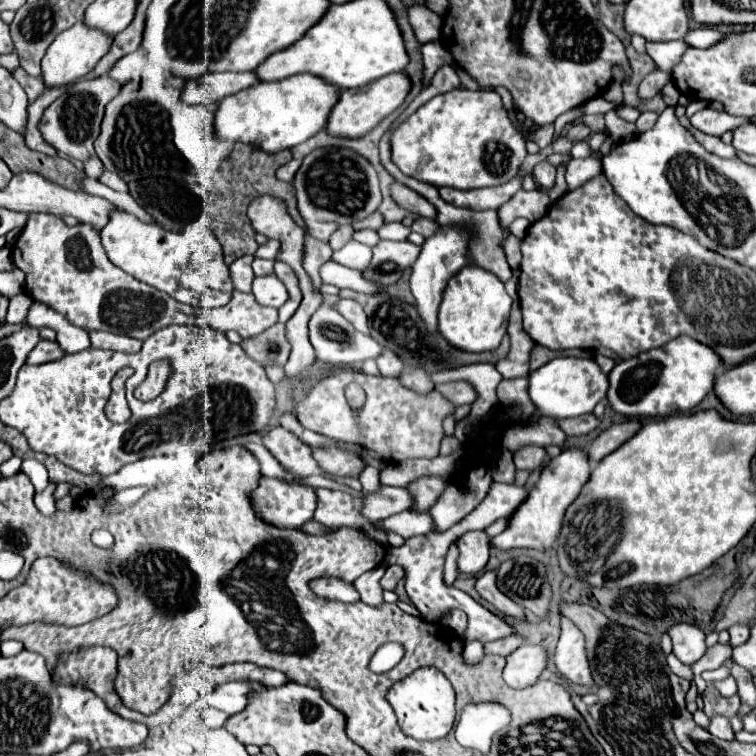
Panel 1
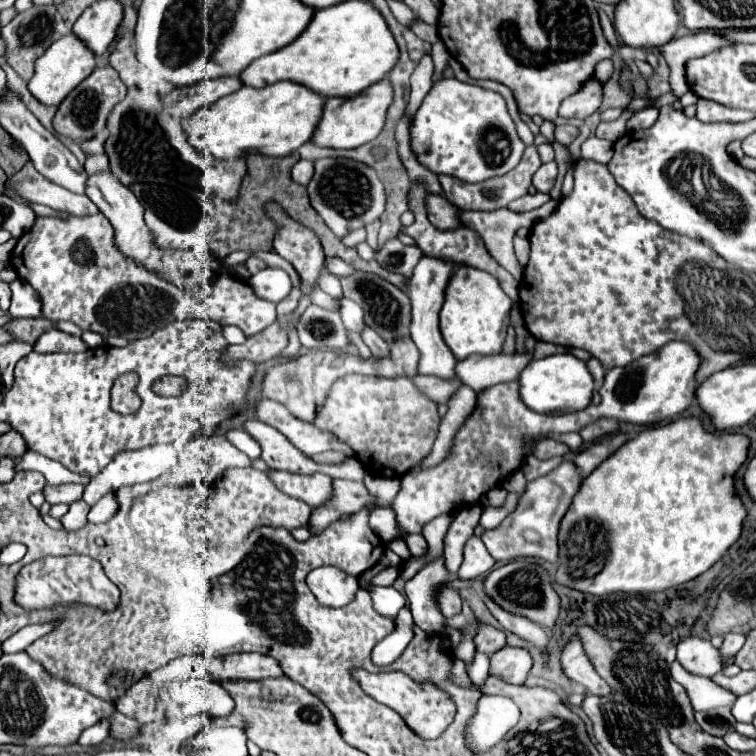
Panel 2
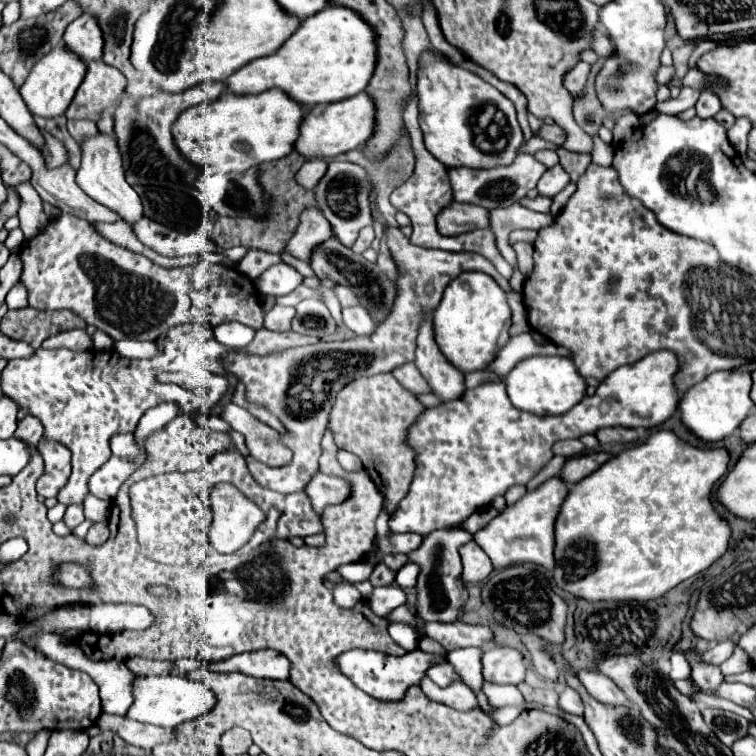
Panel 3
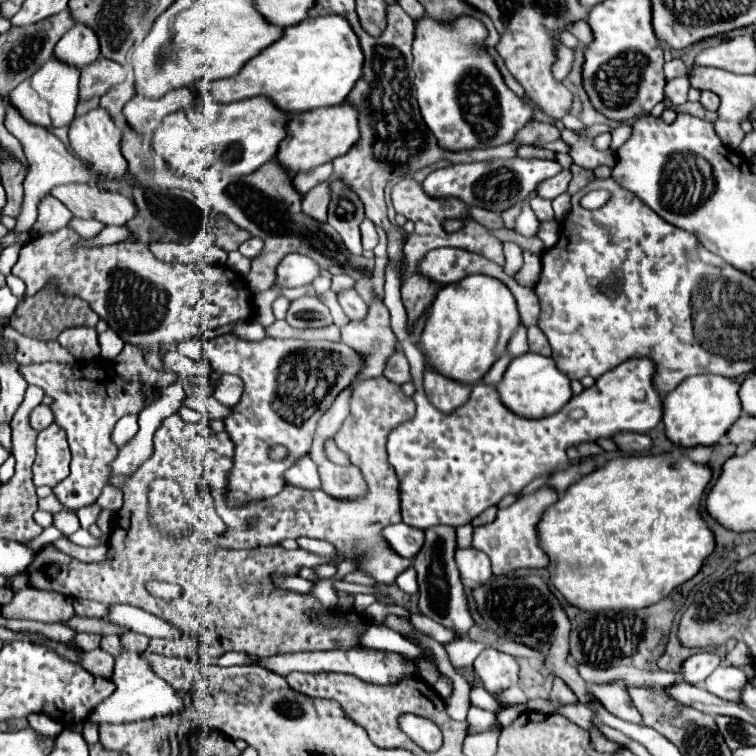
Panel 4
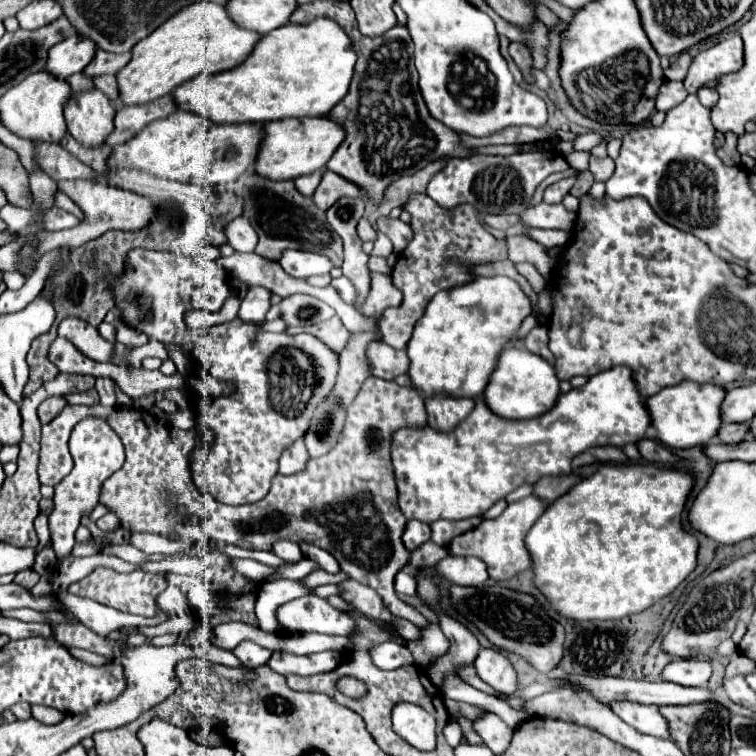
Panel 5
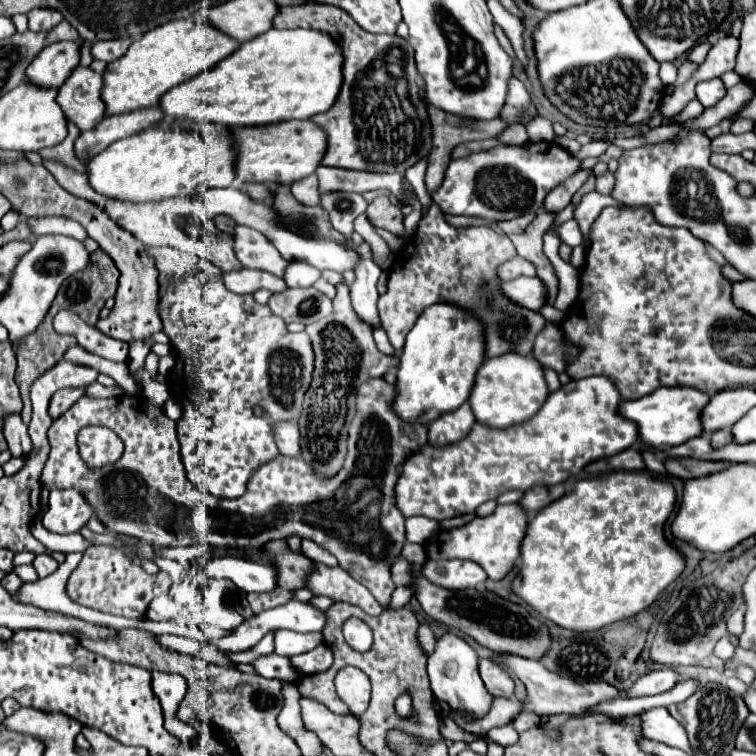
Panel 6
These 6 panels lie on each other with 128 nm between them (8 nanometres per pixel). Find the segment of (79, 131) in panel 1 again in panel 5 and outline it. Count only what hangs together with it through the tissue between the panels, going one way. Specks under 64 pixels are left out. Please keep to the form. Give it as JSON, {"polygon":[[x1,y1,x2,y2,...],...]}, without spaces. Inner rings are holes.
{"polygon":[[98,50,94,60,84,68,84,74,88,78,104,76,104,74,118,74,126,64,130,62,130,54,110,54,104,50]]}

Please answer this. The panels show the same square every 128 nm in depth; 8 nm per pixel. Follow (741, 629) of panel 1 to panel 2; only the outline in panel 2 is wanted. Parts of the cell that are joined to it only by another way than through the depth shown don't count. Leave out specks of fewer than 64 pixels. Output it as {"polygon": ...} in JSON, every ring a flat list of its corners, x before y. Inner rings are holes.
{"polygon":[[730,632,730,634,726,634,726,640,724,640,722,648,720,648,722,656,726,656,726,658,736,656,736,652,744,646,744,640,746,640,746,634,742,634,742,632]]}

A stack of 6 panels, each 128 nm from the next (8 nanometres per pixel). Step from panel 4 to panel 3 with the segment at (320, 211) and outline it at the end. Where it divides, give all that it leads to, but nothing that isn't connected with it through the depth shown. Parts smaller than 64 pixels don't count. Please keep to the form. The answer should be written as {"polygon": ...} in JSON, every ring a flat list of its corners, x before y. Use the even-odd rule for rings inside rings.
{"polygon":[[306,210,300,216,300,224,298,230,294,232,294,236,288,240,286,244,286,252,306,264,310,264,312,252,324,242,328,240,332,234,328,220,322,216,322,212,316,210]]}

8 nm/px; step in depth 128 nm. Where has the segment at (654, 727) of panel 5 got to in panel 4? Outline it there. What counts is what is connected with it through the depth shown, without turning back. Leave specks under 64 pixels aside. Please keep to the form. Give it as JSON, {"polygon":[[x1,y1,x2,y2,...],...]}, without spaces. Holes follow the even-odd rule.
{"polygon":[[610,682,610,684,592,684,590,686,594,698,614,716,622,718,622,720,628,720,628,722,634,722,634,724,642,724,642,716,640,712,636,710,636,706,632,704,626,688,622,688,620,684,616,682]]}

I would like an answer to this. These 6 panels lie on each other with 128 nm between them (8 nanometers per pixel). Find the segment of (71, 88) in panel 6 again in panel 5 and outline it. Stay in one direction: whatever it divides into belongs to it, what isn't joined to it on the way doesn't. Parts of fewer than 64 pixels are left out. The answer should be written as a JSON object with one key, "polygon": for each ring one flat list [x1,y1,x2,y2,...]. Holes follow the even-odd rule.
{"polygon":[[100,90,84,94,72,94,66,104,64,116,72,138,84,148,104,146,104,140,112,134,116,108]]}

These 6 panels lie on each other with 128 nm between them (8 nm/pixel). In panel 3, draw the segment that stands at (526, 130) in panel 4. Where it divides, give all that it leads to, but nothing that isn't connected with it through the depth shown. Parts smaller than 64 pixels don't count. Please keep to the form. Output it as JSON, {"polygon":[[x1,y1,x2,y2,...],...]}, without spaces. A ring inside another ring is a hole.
{"polygon":[[544,124,544,126,540,128,540,138,548,140,548,142,552,142,552,144,556,144,556,146,562,146,564,140,566,140,564,130,562,130,558,124]]}

